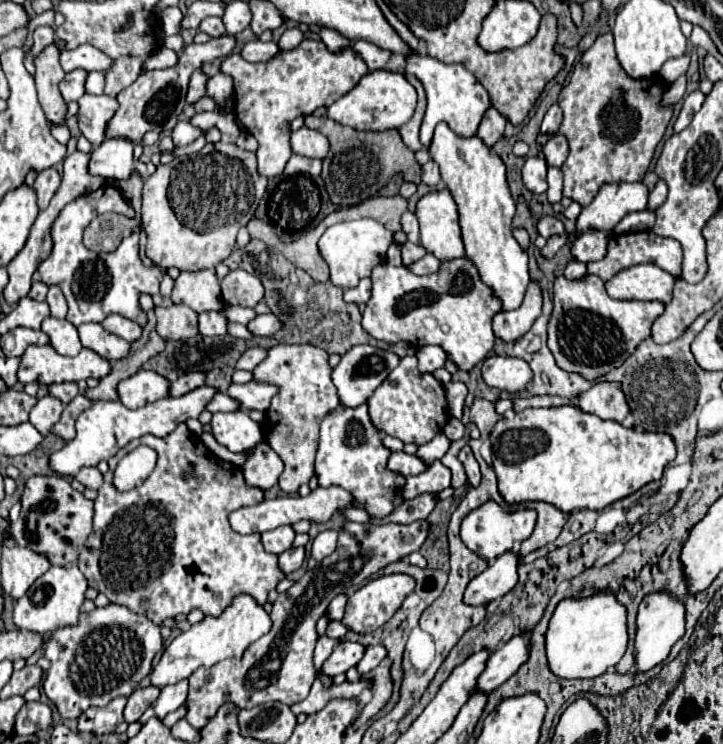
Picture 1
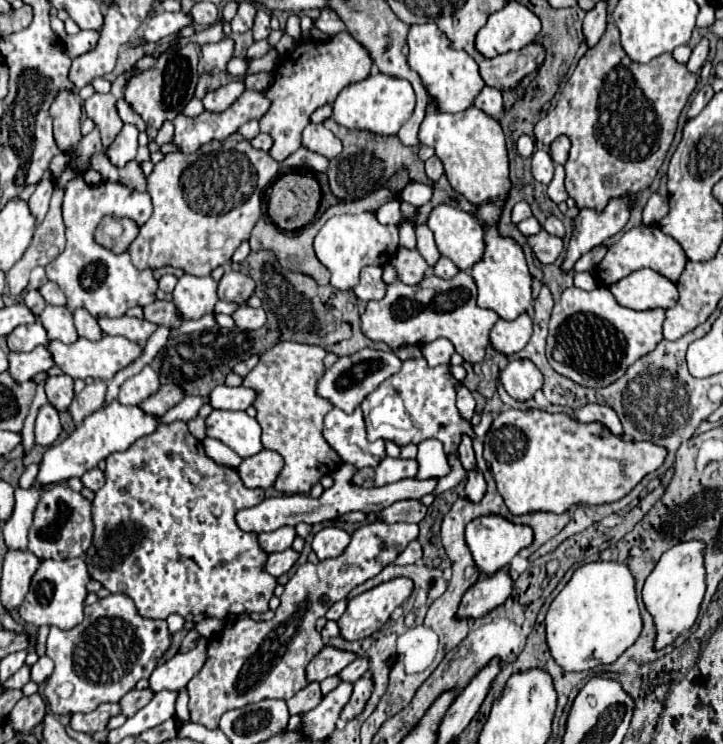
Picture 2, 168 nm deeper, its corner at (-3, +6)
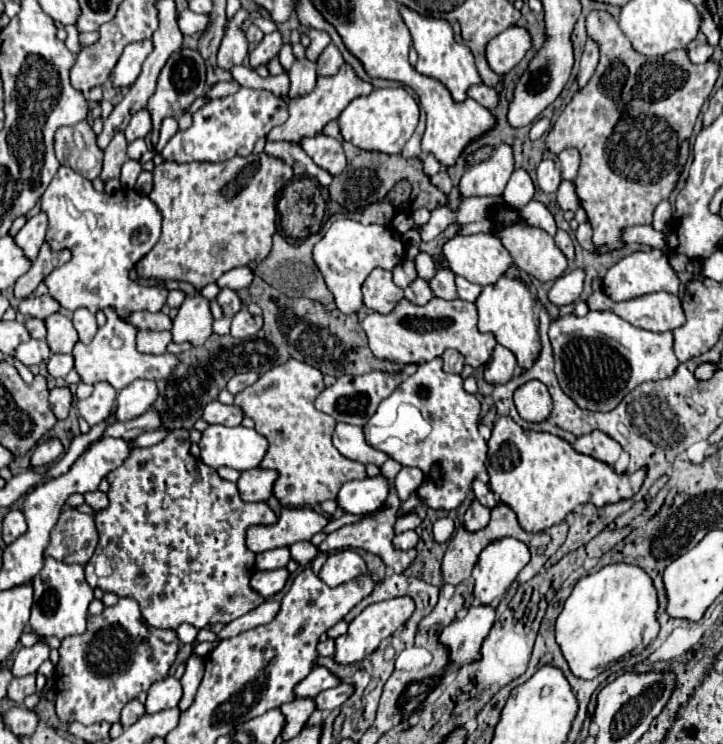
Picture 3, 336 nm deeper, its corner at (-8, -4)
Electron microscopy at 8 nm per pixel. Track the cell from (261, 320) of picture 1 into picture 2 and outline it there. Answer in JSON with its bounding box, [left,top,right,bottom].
[231,303,265,332]

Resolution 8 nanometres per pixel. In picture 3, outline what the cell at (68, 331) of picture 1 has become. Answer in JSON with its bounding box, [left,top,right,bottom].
[44,313,78,353]

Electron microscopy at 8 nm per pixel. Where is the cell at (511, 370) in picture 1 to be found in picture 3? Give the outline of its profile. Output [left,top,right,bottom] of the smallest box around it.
[514,379,552,421]

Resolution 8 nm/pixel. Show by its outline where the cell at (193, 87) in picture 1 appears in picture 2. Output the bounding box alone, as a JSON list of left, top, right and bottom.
[199,37,235,73]

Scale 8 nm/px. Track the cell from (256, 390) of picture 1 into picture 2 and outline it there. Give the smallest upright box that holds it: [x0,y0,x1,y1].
[209,385,255,411]

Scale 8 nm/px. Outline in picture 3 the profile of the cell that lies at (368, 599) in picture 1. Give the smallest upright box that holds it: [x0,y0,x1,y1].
[334,597,414,663]

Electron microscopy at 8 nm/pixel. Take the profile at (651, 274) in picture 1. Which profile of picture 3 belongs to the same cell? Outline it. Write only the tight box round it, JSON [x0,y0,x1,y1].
[588,291,684,331]

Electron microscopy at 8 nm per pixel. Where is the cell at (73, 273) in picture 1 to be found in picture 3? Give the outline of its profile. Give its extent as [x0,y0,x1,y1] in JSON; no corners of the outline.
[42,167,168,319]

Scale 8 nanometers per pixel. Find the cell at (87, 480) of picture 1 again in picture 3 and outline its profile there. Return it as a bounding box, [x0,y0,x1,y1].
[84,491,108,511]

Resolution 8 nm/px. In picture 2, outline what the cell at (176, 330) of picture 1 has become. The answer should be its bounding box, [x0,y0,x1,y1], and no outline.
[143,301,181,329]

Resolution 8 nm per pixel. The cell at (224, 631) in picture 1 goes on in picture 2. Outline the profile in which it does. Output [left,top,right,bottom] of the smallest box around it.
[149,637,207,693]

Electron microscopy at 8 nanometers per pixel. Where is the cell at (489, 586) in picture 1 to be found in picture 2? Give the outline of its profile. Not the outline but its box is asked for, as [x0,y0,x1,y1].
[457,569,513,621]

